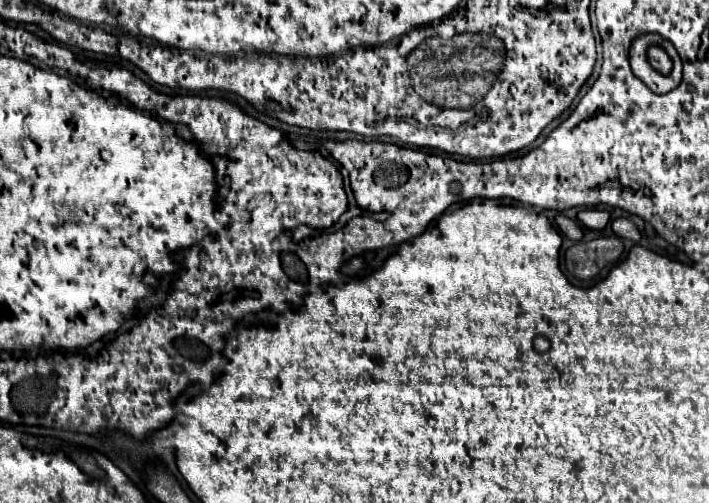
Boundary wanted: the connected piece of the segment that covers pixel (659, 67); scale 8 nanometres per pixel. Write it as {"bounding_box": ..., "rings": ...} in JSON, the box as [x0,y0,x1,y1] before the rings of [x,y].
{"bounding_box":[648,47,672,73],"rings":[[[650,47],[648,49],[648,59],[650,59],[650,65],[656,69],[656,71],[660,71],[660,73],[670,73],[670,69],[672,69],[672,61],[670,61],[670,57],[660,49],[660,47]]]}

